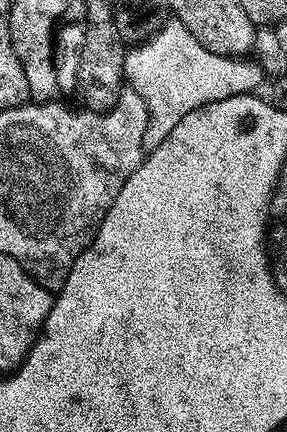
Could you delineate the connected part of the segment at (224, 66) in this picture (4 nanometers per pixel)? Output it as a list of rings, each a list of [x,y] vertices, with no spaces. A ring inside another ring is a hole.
[[[175,17],[169,18],[160,26],[161,33],[151,39],[151,43],[164,43],[164,77],[158,71],[158,89],[160,79],[164,81],[164,97],[158,101],[146,101],[148,124],[144,134],[145,148],[151,149],[162,145],[166,137],[170,137],[170,129],[186,117],[186,113],[194,113],[194,109],[202,109],[202,105],[210,105],[214,101],[226,101],[226,97],[251,95],[256,86],[266,79],[266,74],[252,57],[219,56],[198,43],[197,38],[186,29]]]

